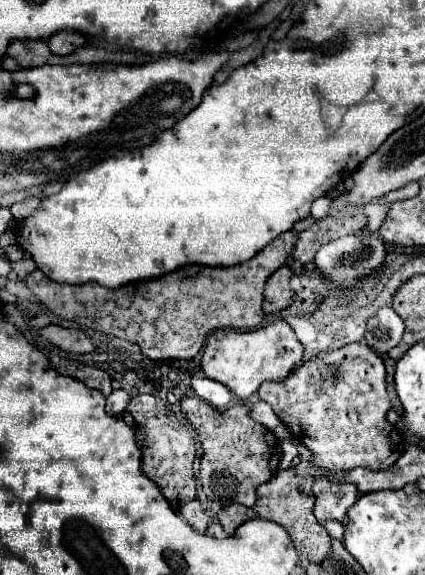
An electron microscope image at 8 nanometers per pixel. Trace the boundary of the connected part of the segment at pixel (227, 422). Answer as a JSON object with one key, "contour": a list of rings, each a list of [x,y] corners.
{"contour":[[[187,396],[181,400],[181,408],[185,408],[185,420],[197,430],[201,440],[203,456],[199,480],[207,498],[221,504],[237,502],[243,506],[253,506],[257,486],[273,478],[283,456],[275,434],[249,416],[249,406],[217,410],[197,396]]]}

